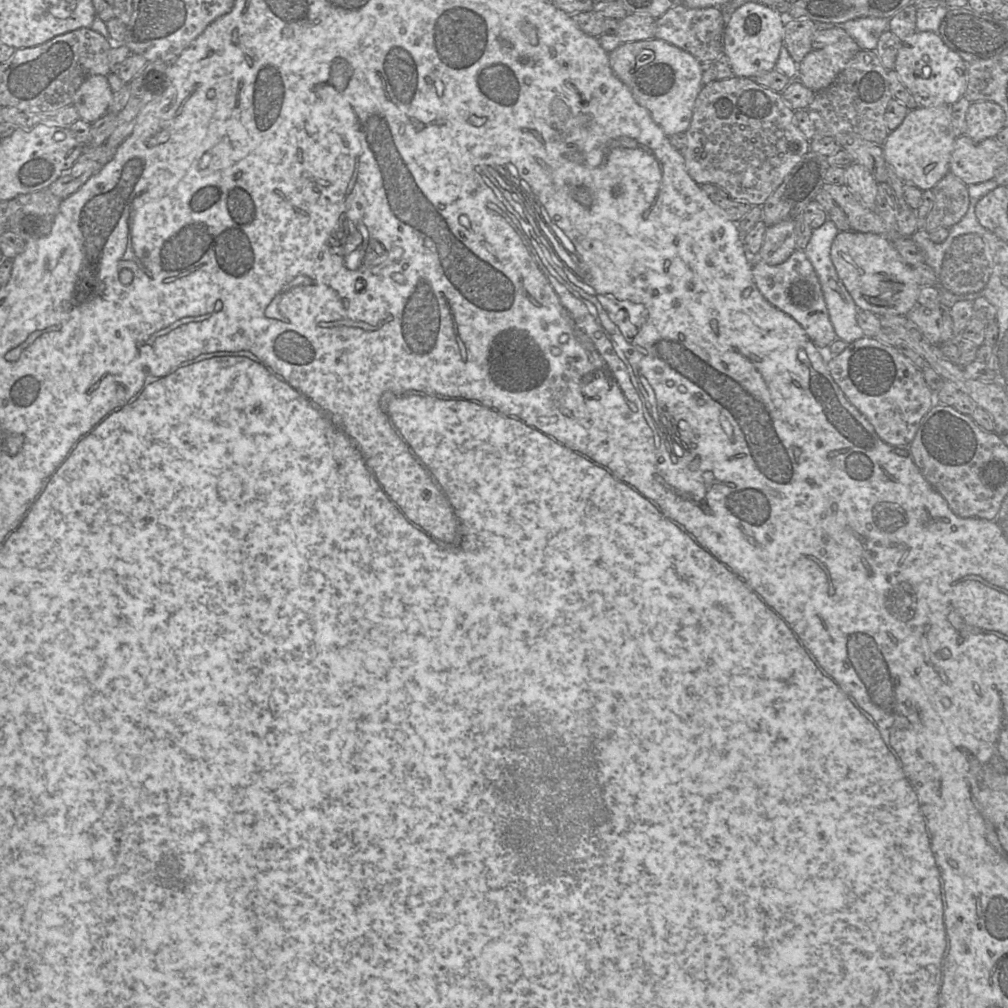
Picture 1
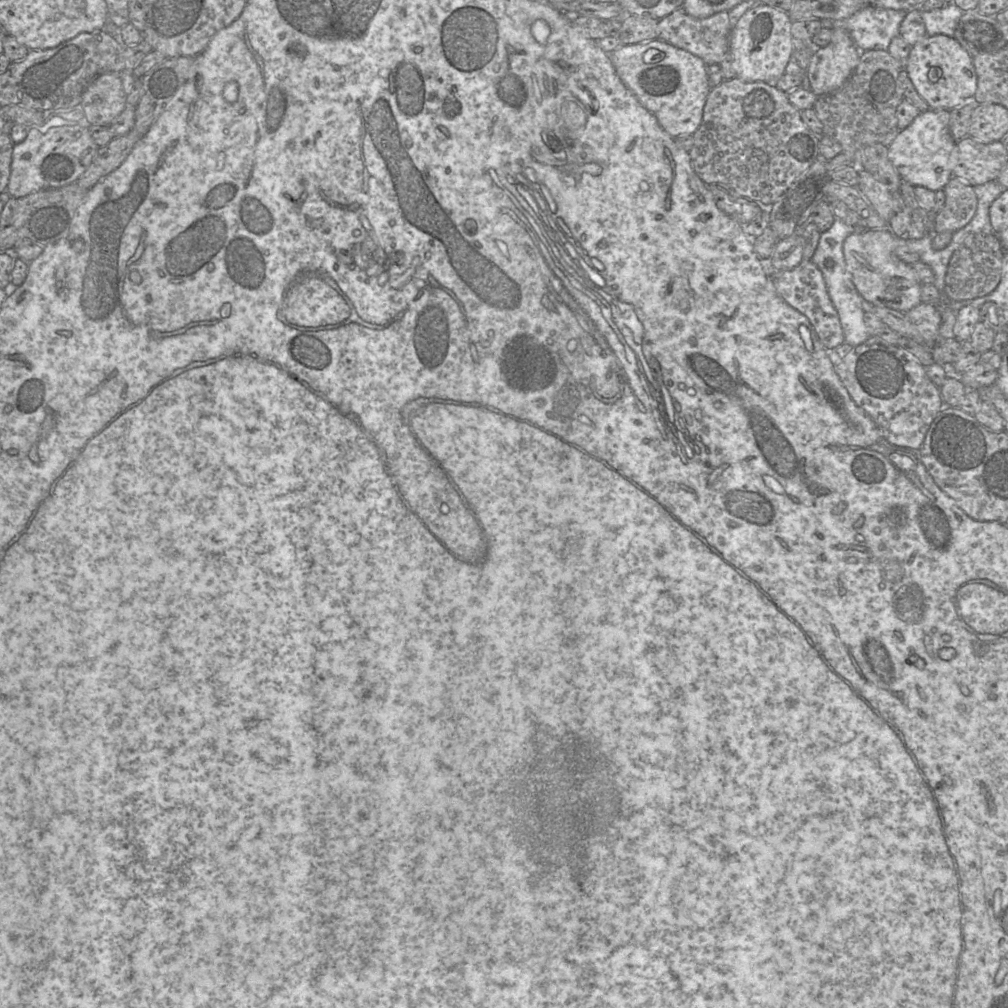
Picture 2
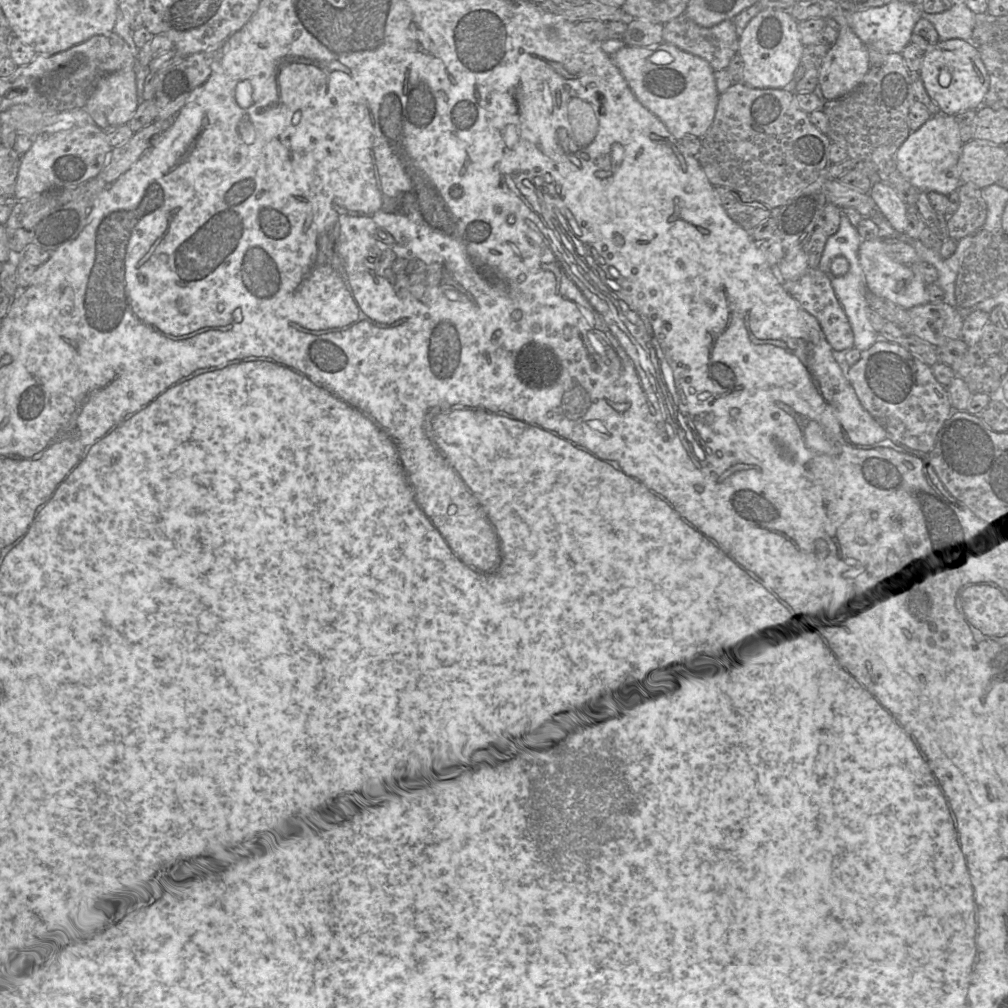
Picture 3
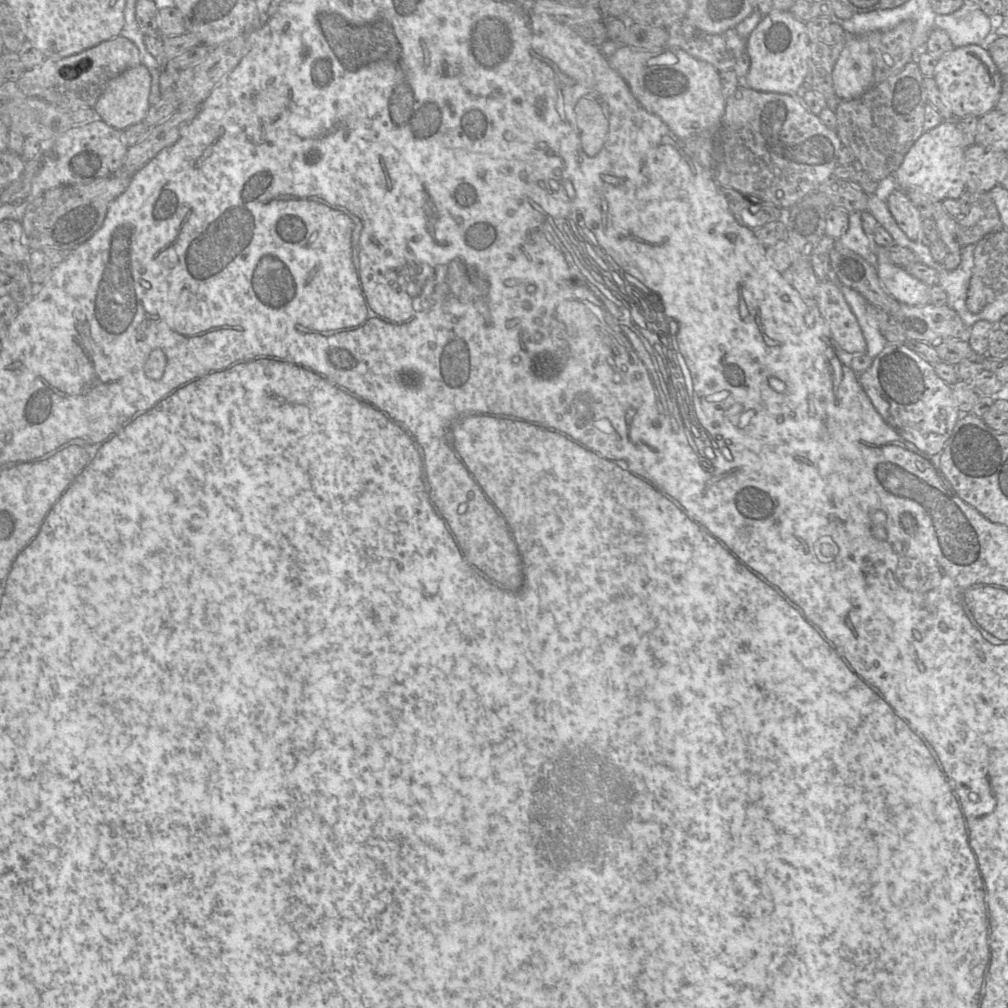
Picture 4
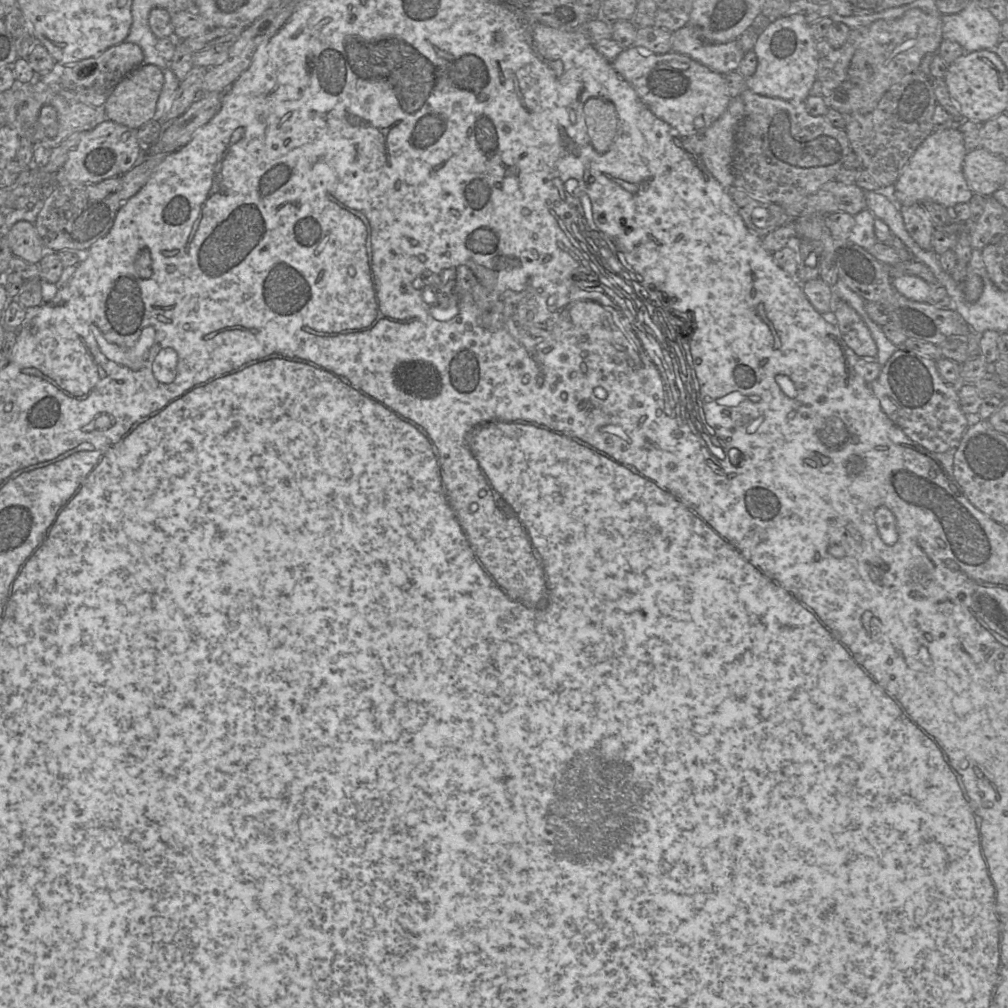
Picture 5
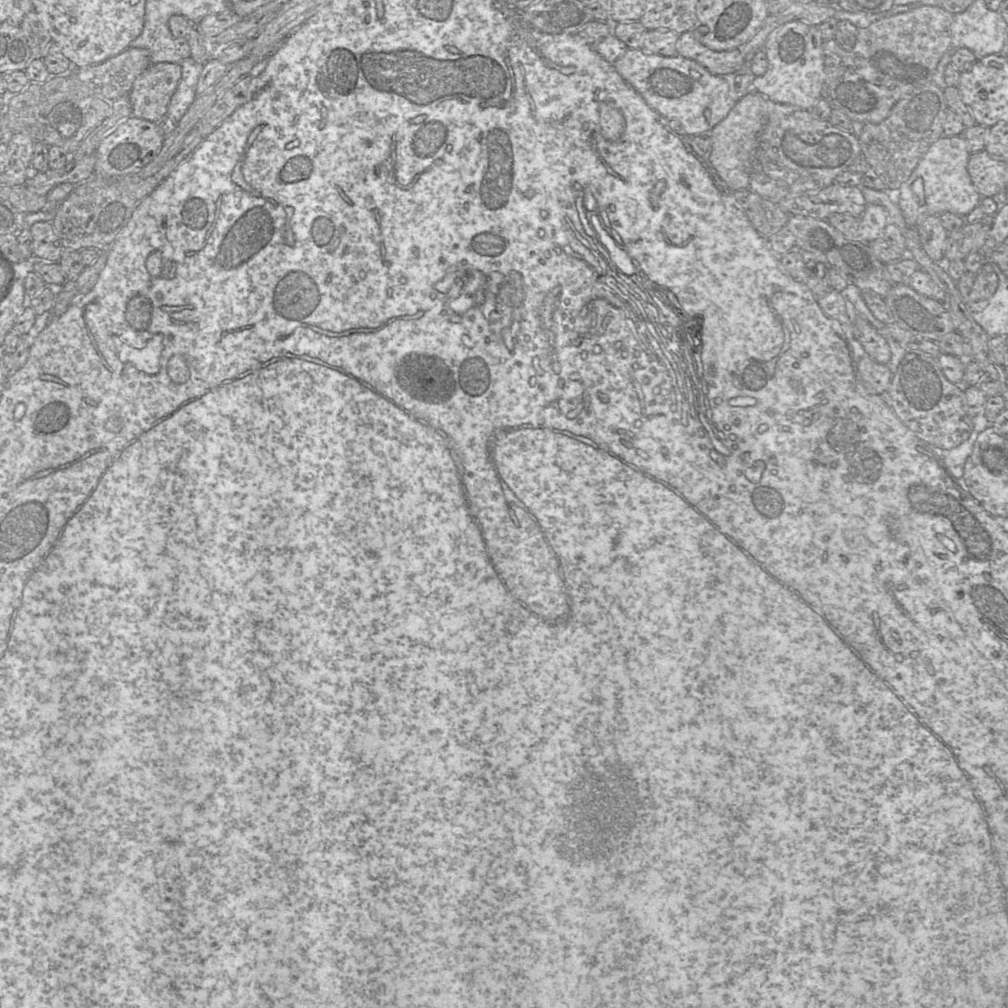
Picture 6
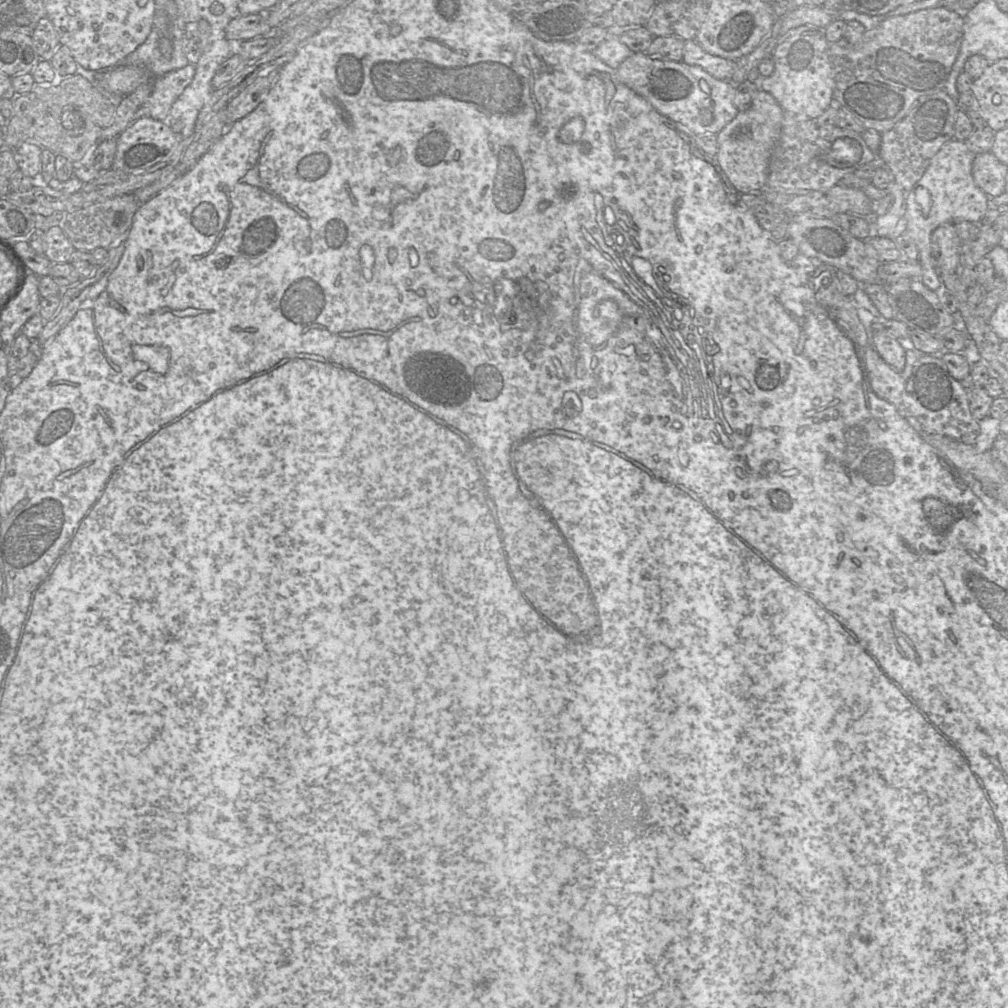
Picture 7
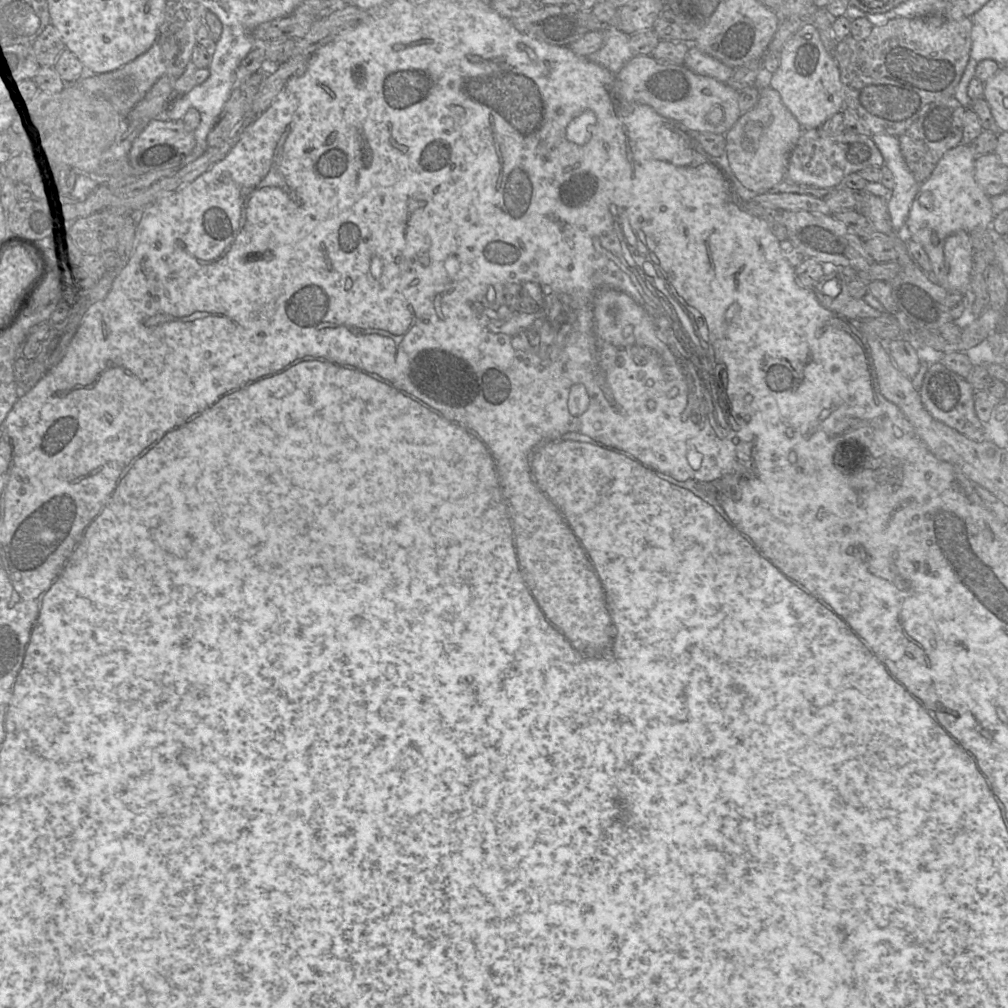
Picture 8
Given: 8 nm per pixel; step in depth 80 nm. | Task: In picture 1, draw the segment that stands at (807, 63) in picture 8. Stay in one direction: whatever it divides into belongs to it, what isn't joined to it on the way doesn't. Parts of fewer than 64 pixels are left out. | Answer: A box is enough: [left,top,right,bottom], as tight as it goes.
[722,1,790,79]

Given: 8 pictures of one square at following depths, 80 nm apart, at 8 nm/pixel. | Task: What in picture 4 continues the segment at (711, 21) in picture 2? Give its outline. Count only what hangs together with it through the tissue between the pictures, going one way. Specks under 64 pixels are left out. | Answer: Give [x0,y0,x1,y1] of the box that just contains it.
[667,18,745,72]

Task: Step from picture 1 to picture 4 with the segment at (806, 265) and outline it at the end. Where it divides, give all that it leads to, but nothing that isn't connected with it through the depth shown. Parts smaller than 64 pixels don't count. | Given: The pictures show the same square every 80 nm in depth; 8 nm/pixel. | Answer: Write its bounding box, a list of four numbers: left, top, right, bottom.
[815,280,866,354]

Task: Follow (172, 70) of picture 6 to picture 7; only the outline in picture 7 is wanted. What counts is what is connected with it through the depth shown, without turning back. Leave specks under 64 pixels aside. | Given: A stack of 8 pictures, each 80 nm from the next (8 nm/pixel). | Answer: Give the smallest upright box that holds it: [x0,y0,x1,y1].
[146,65,195,121]

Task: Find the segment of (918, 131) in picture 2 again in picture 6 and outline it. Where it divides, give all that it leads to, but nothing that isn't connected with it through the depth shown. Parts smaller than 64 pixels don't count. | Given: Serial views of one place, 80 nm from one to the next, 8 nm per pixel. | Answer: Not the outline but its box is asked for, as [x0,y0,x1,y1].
[898,135,982,228]

